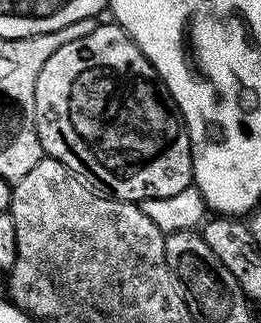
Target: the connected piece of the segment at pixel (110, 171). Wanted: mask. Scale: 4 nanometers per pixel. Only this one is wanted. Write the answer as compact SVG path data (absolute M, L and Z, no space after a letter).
M116 21L108 22L98 22L97 27L91 29L91 33L87 33L87 37L75 37L75 41L67 41L67 45L62 45L56 53L51 53L51 57L47 57L47 65L39 69L39 81L35 81L35 125L41 150L48 158L59 161L67 169L71 169L73 175L80 177L86 185L98 191L100 195L106 195L108 199L140 205L145 199L175 197L177 193L193 186L191 145L185 128L185 119L171 93L165 88L164 81L157 76L156 69L139 49L139 45L135 45L135 41Z

